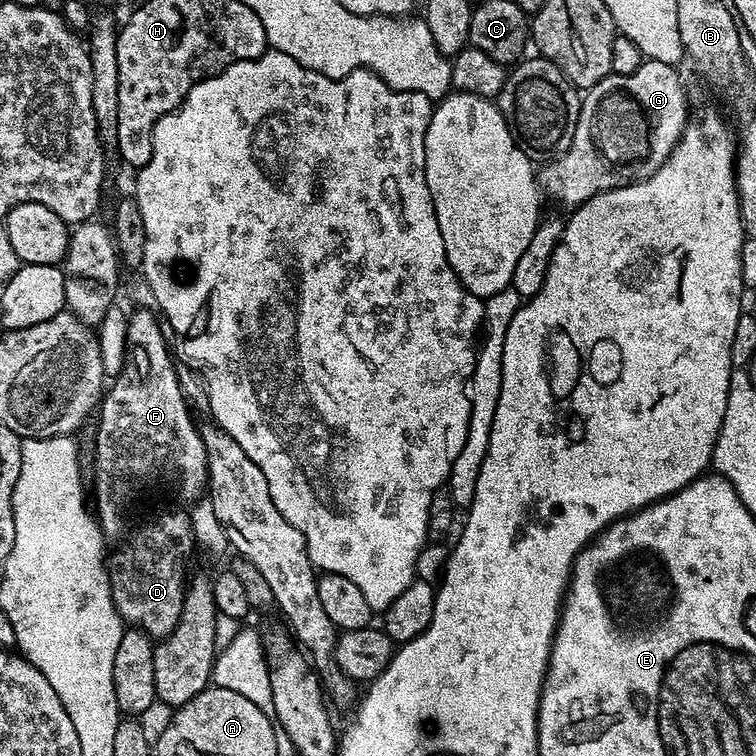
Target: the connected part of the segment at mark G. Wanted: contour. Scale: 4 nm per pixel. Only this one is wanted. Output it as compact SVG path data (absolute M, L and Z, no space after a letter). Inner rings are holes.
M645 59L632 76L607 76L587 89L580 101L578 126L568 150L542 168L542 188L564 204L579 206L600 192L650 178L682 138L688 125L688 92L677 69Z

